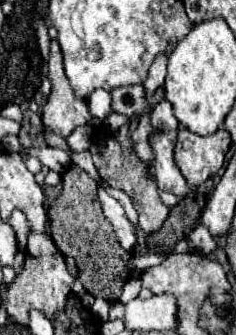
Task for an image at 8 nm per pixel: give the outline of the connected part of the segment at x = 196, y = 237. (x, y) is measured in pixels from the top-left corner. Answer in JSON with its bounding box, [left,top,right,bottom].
[188,225,216,255]

